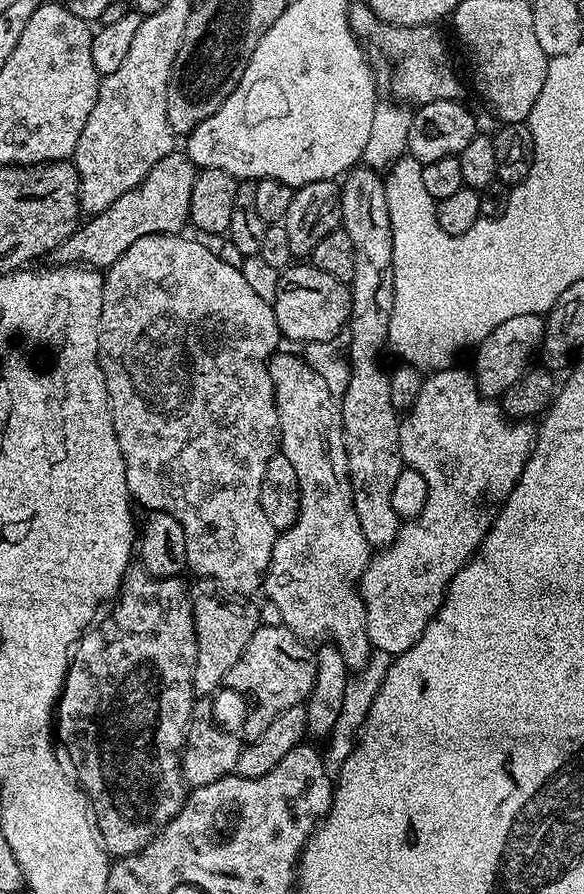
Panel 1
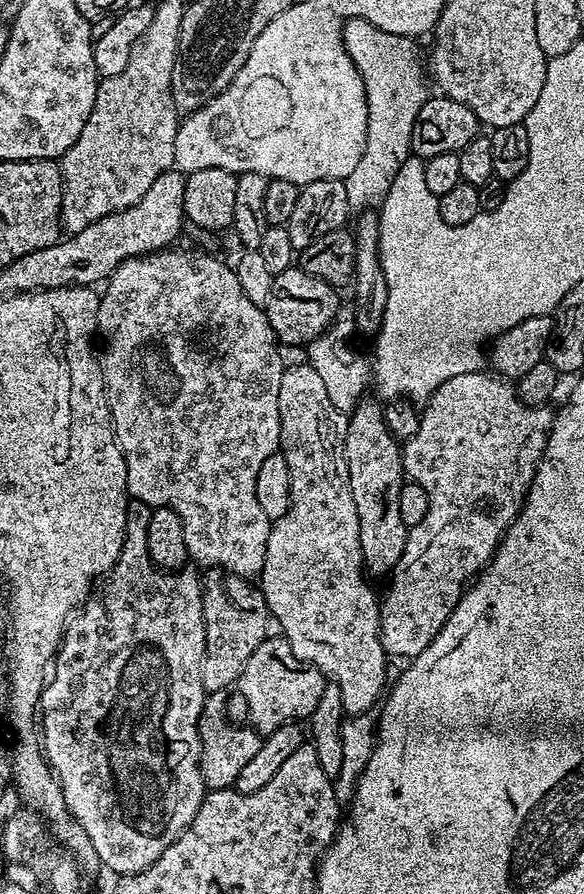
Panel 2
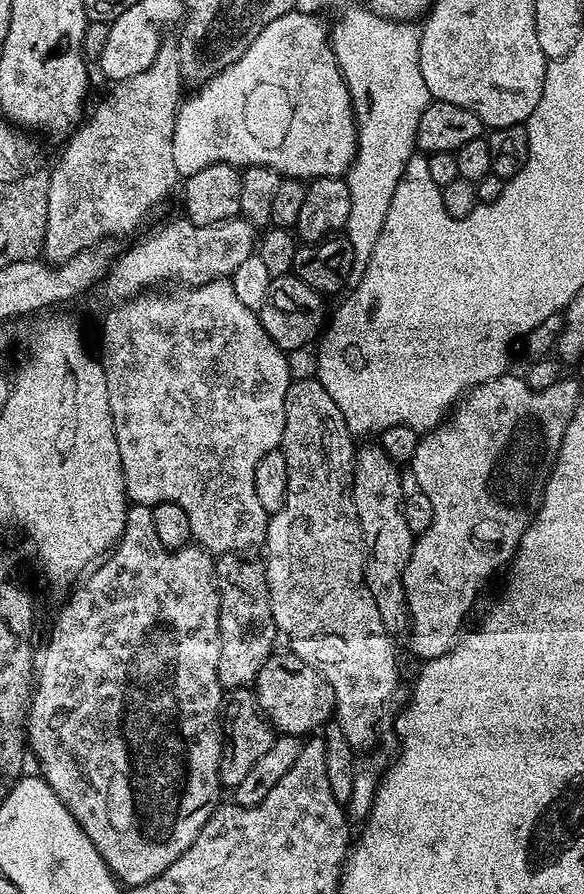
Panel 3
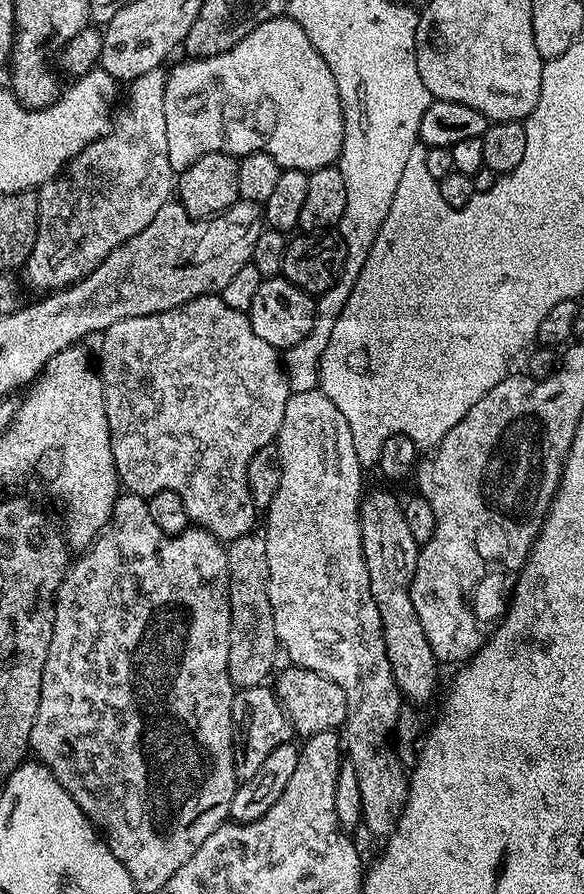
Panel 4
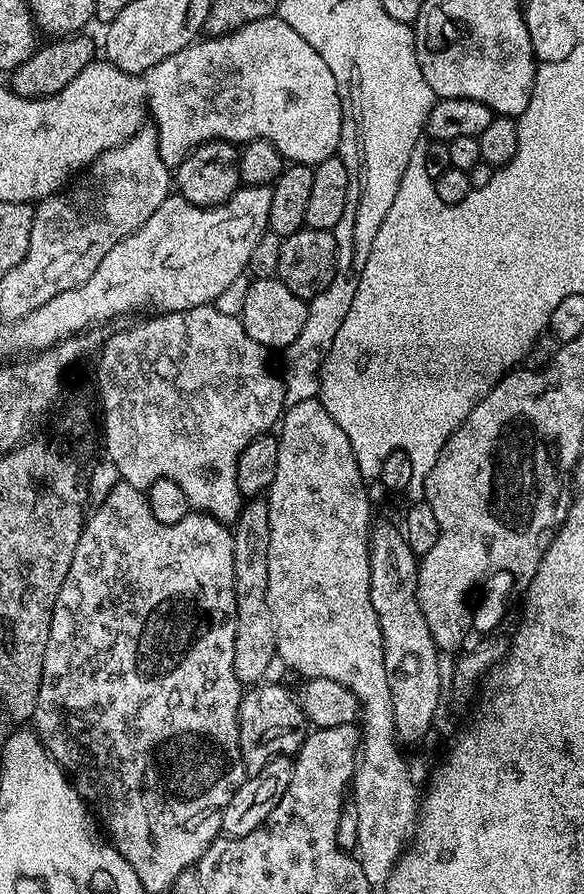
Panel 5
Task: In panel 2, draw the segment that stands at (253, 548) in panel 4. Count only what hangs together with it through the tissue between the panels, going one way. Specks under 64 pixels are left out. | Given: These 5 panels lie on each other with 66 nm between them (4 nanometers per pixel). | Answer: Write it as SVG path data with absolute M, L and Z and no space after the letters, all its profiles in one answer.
M209 571L207 576L207 587L204 590L204 625L208 649L204 655L202 682L205 693L224 692L231 684L233 687L239 681L242 670L246 662L250 662L254 650L258 650L260 643L268 639L270 616L267 611L259 612L256 608L243 608L242 605L235 604L227 586L224 585L225 577L219 571Z

